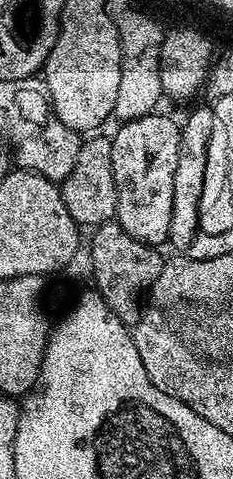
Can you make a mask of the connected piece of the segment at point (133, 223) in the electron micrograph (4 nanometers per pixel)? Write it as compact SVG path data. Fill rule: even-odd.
M161 112L123 121L112 134L112 176L116 184L116 220L144 244L158 248L169 239L172 224L173 180L179 155L180 126Z

